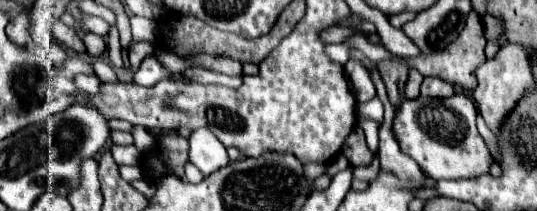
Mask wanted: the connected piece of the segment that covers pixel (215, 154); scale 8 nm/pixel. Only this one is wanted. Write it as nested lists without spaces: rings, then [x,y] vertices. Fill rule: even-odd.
[[[196,129],[190,133],[190,161],[202,171],[204,177],[228,165],[228,151],[224,143],[208,129]]]

